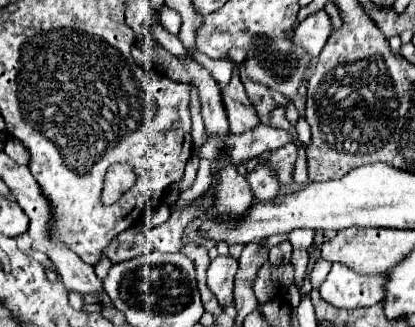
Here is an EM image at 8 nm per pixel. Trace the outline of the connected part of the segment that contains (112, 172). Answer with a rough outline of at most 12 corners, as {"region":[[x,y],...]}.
{"region":[[115,163],[107,169],[103,205],[113,205],[135,183],[131,165]]}

